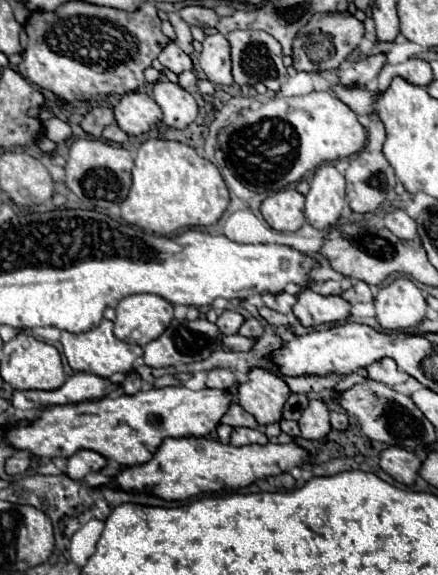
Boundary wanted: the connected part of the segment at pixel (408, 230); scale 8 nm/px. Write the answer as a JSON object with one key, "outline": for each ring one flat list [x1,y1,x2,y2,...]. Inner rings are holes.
{"outline":[[393,209,391,213,387,213,385,227,399,239,415,239,415,233,417,233,415,221,403,209]]}

